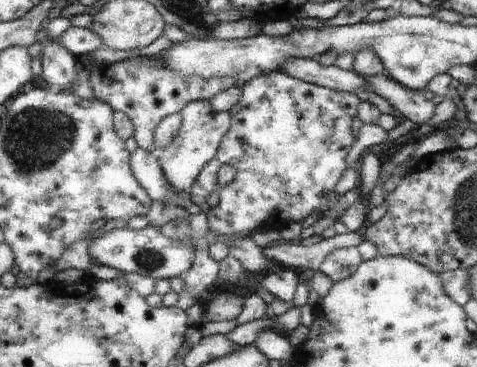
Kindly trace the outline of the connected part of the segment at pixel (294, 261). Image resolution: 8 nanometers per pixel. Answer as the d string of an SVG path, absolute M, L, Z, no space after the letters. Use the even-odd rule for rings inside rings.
M347 232L330 239L322 240L312 246L302 246L298 242L281 241L279 243L268 244L262 247L261 250L264 252L266 258L281 262L284 266L288 266L289 269L300 268L301 272L306 270L318 272L320 264L334 250L357 247L363 242L365 240L360 234Z

